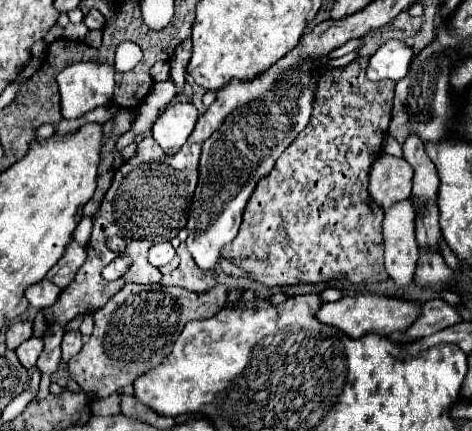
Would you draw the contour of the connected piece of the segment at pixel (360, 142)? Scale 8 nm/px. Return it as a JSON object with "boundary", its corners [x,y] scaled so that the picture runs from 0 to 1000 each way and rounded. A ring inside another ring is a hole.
{"boundary":[[[758,132],[746,146],[716,155],[716,160],[699,160],[695,169],[686,169],[678,179],[674,206],[669,206],[669,230],[665,230],[665,262],[661,262],[661,276],[653,285],[653,299],[644,299],[644,309],[636,309],[636,318],[623,323],[623,332],[585,374],[572,406],[564,406],[542,429],[542,443],[534,448],[534,462],[521,476],[504,550],[492,564],[475,568],[475,578],[466,582],[466,592],[475,601],[483,601],[487,610],[525,629],[534,638],[534,652],[547,652],[564,666],[602,666],[602,661],[631,661],[631,657],[678,657],[678,652],[725,652],[725,647],[742,652],[742,657],[788,657],[788,652],[818,652],[822,647],[822,633],[814,624],[814,555],[809,555],[814,490],[801,476],[792,476],[784,462],[780,401],[784,401],[784,387],[797,374],[797,364],[805,364],[805,355],[809,355],[809,327],[818,318],[826,271],[831,271],[826,262],[831,262],[831,225],[835,225],[835,197],[839,193],[835,188],[809,188],[809,193],[780,188],[775,155],[780,155],[780,132]]]}

